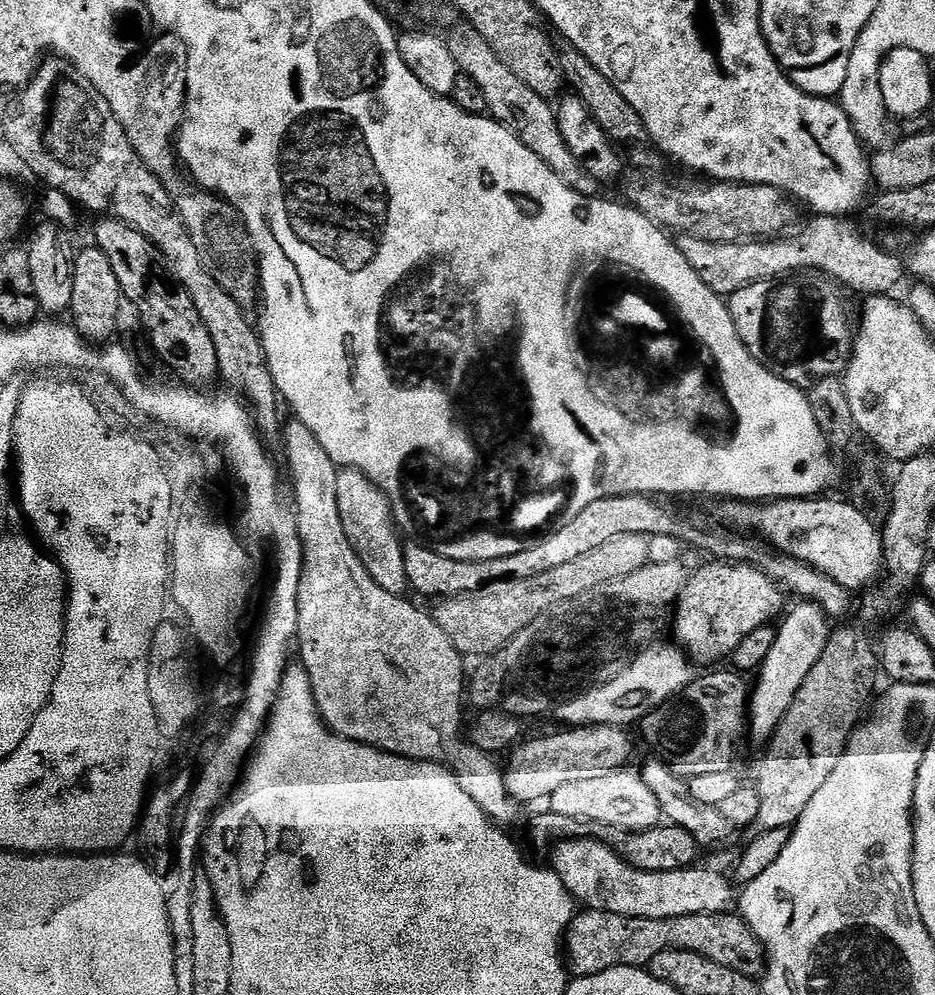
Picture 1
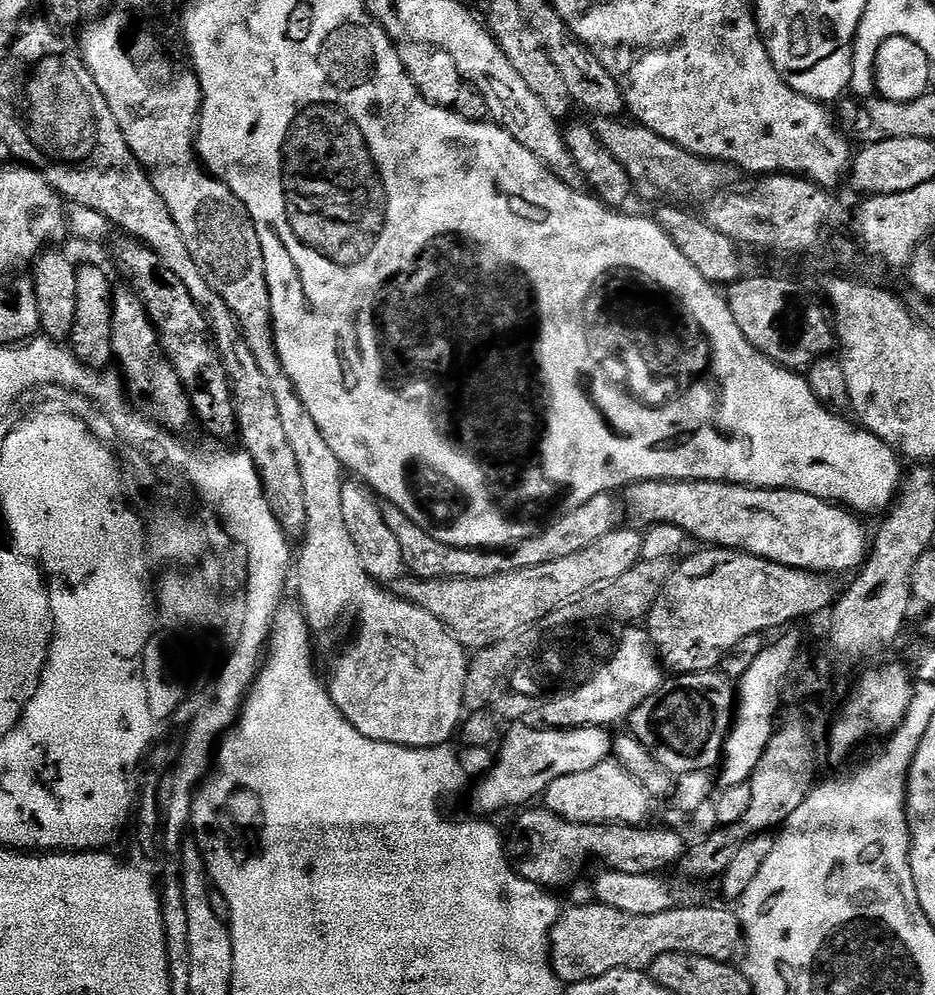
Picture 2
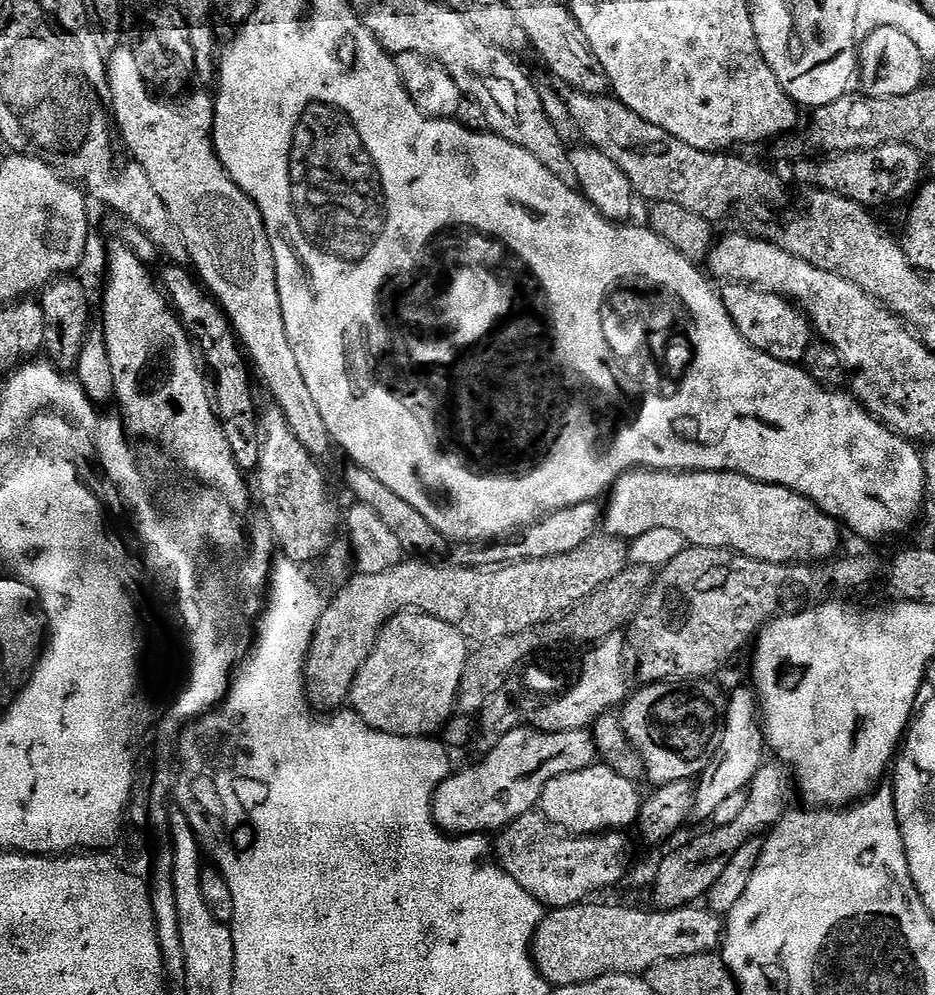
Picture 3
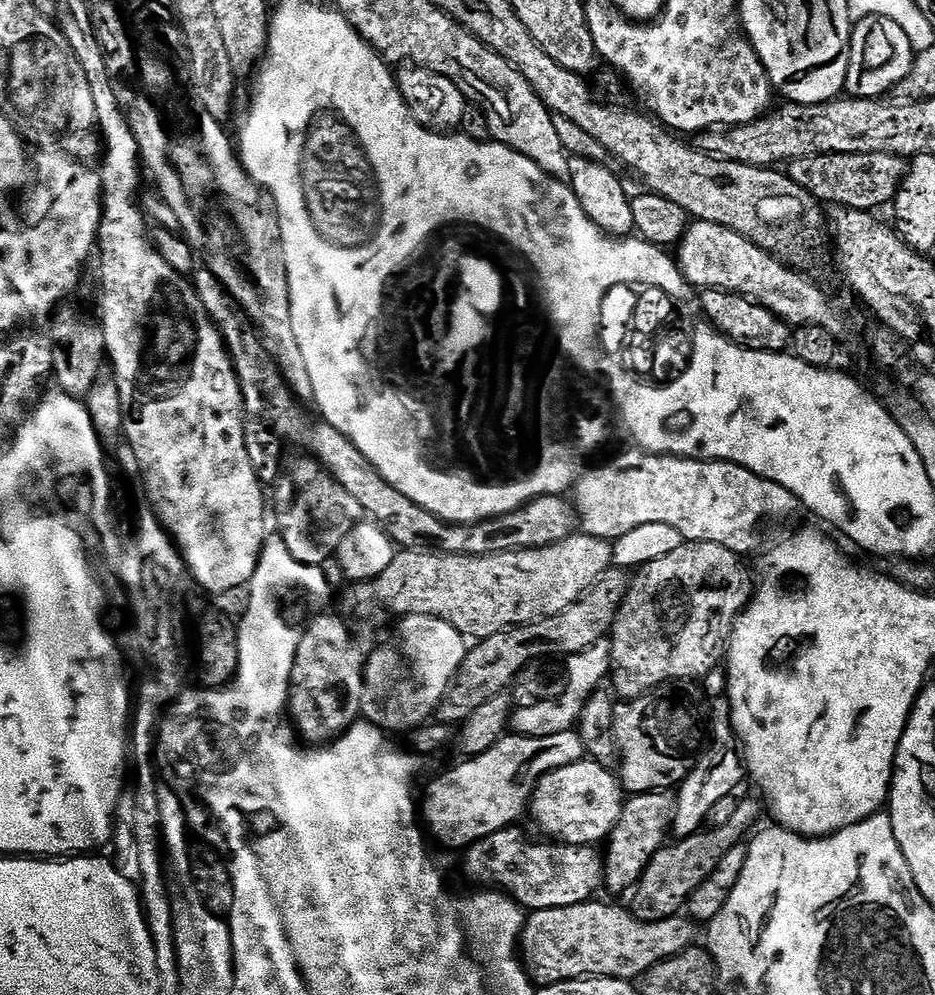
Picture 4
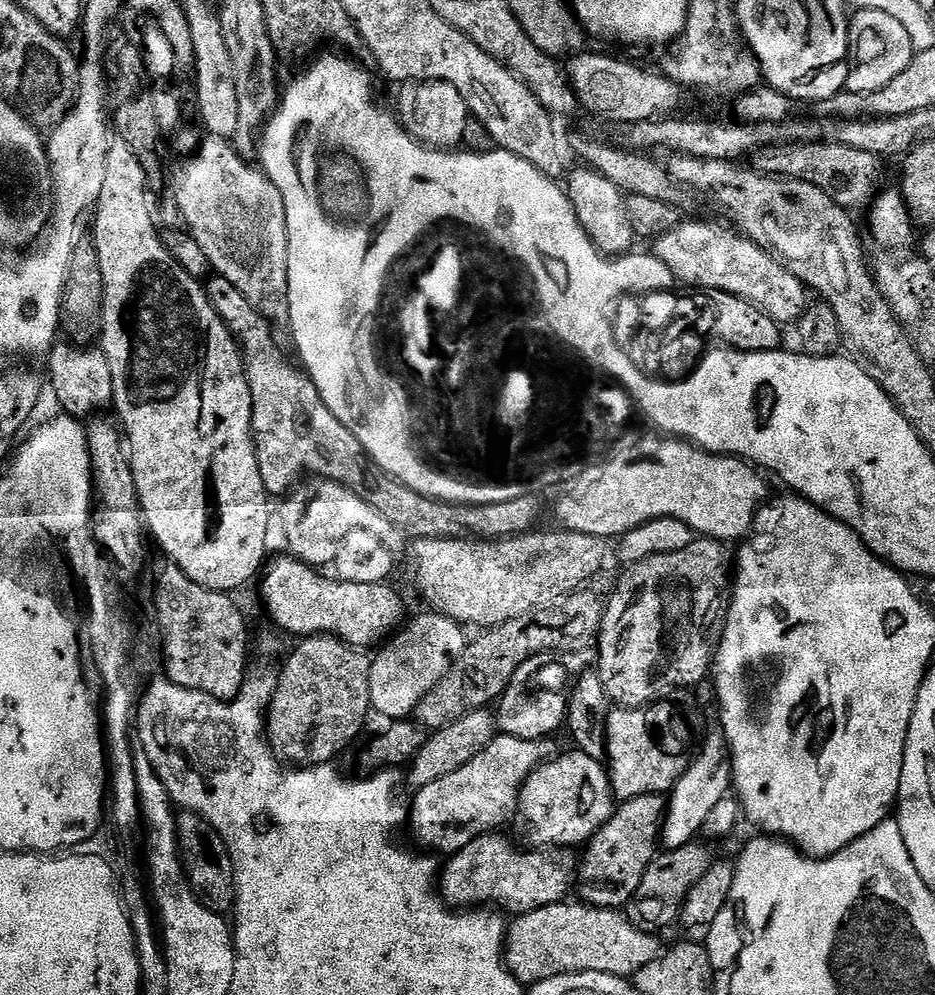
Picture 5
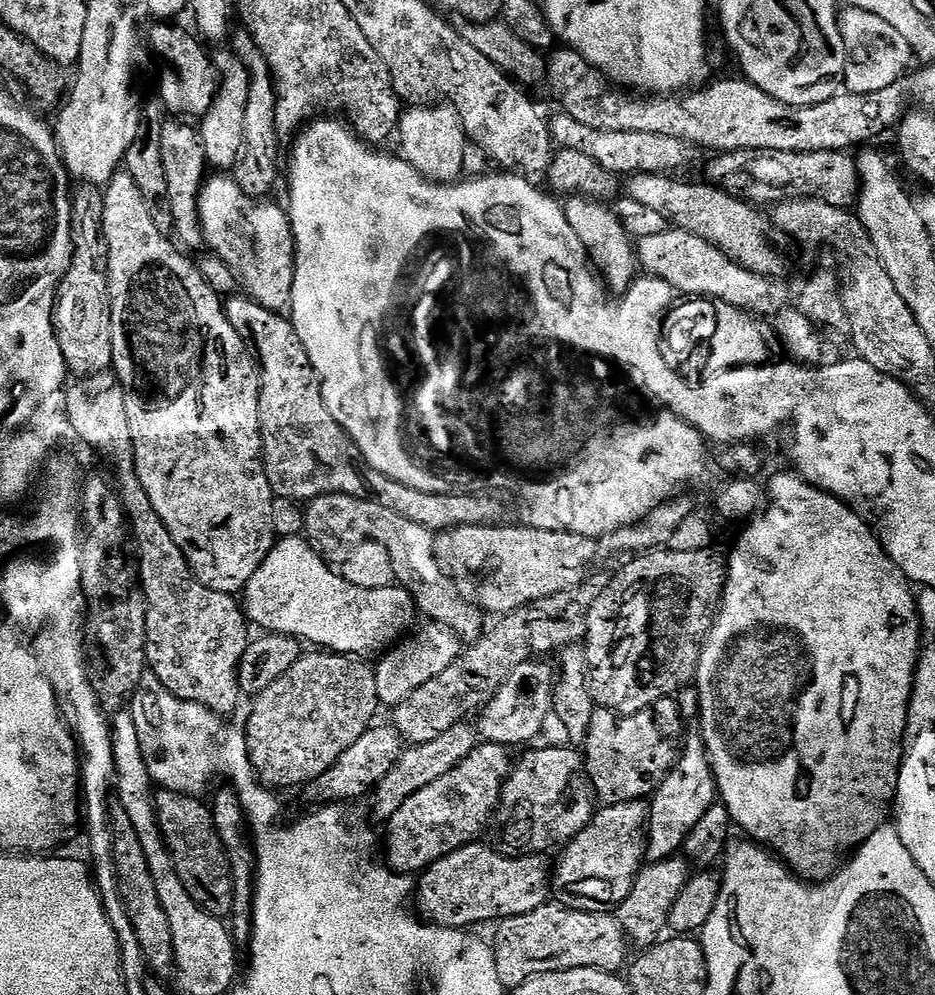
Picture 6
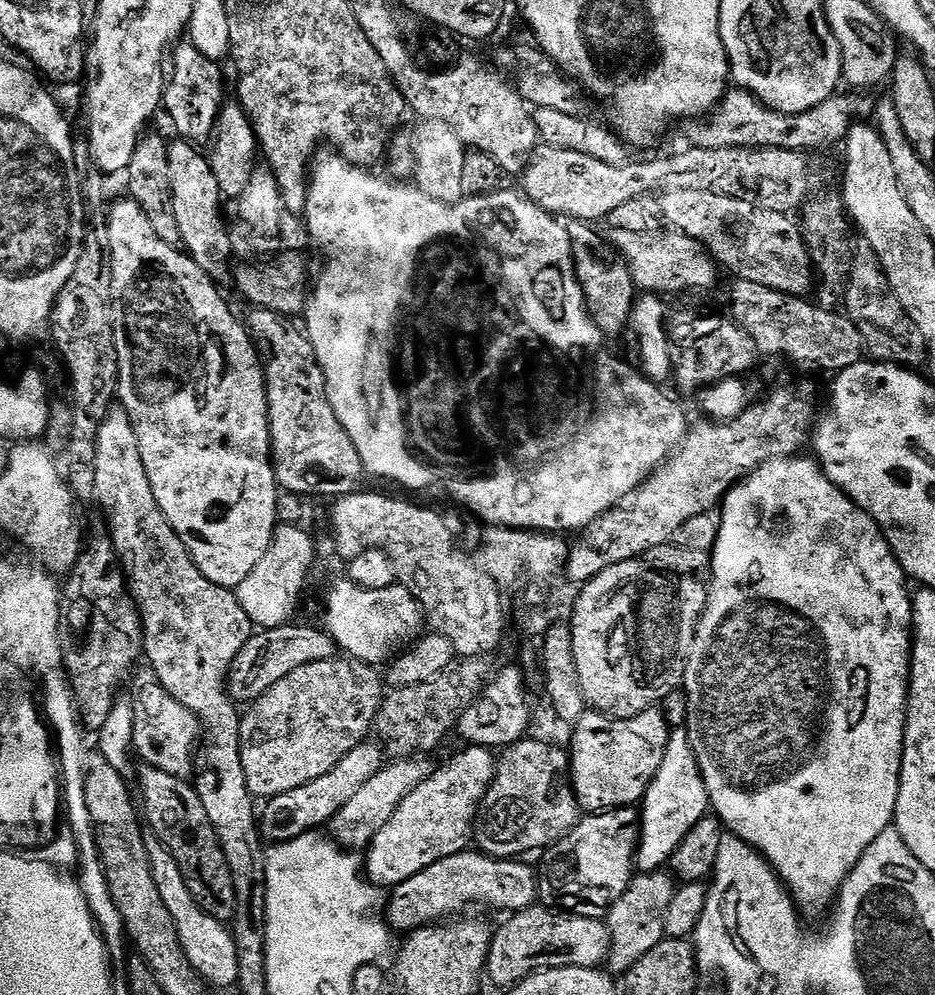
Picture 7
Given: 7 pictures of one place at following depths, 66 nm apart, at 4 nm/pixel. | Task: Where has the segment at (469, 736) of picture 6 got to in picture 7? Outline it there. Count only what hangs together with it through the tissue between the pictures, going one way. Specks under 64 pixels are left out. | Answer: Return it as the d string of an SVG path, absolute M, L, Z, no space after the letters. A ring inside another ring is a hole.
M422 756L395 759L387 763L374 778L366 782L354 797L342 806L342 810L328 823L328 832L337 846L345 851L360 852L367 849L378 831L393 817L394 810L410 796L434 771Z

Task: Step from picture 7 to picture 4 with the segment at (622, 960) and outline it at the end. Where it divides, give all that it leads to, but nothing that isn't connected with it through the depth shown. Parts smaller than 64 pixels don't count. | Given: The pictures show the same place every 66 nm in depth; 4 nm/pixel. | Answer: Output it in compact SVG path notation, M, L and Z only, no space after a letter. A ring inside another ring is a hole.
M741 799L730 822L705 827L692 836L677 839L675 841L677 844L672 842L660 848L658 854L654 854L650 866L646 866L642 878L631 893L631 896L633 895L632 904L630 903L631 912L639 920L646 922L658 922L671 916L681 915L694 890L698 890L698 886L702 886L702 882L706 882L706 878L710 878L710 874L718 870L718 862L722 862L722 858L726 858L726 854L730 854L734 846L745 843L744 835L761 823L759 820L762 804L759 799L756 800Z

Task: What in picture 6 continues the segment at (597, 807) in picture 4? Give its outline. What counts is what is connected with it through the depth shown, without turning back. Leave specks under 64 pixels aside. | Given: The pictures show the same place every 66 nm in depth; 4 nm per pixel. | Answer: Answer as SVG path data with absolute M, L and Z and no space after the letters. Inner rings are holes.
M536 748L525 754L508 773L494 813L500 823L500 844L505 856L539 856L574 839L594 815L593 793L584 758L572 748Z

